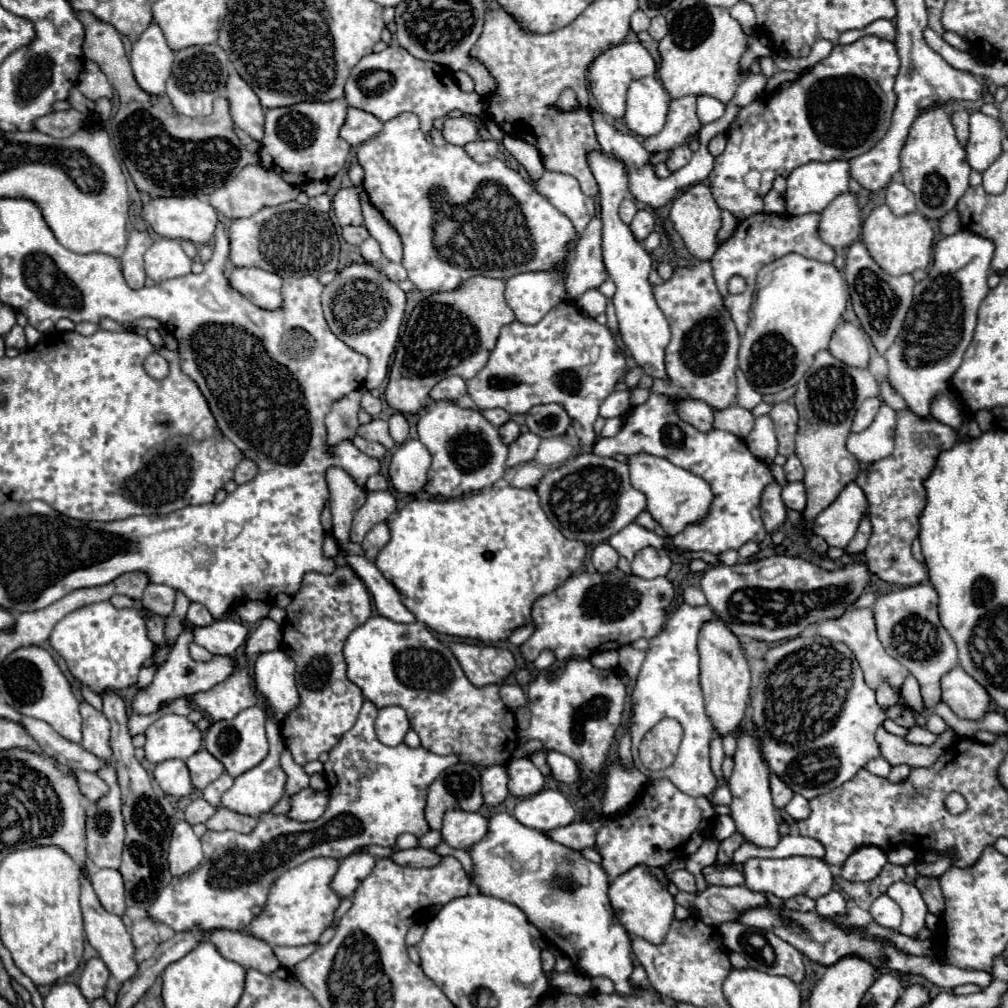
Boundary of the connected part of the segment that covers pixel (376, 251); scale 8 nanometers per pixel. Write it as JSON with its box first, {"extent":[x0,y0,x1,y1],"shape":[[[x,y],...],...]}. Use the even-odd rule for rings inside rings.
{"extent":[361,238,381,264],"shape":[[[367,238],[361,246],[361,256],[365,258],[367,264],[379,264],[381,262],[381,248],[379,248],[379,242],[375,238]]]}

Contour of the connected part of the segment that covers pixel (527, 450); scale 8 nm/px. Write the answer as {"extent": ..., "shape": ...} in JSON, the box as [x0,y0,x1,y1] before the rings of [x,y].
{"extent":[507,432,541,466],"shape":[[[525,432],[521,434],[511,446],[509,446],[509,456],[507,456],[507,466],[515,466],[515,464],[525,464],[531,462],[537,454],[537,448],[541,444],[541,438],[533,432]]]}

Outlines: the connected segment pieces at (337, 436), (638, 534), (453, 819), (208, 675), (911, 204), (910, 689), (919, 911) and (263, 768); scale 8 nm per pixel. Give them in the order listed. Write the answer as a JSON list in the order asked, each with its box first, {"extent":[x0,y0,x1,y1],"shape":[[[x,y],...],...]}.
[{"extent":[327,388,365,444],"shape":[[[359,388],[351,392],[351,396],[343,396],[343,400],[339,400],[339,404],[335,404],[335,408],[331,408],[331,412],[327,414],[329,444],[337,444],[339,440],[353,440],[353,436],[357,434],[357,428],[359,428],[357,410],[359,410],[359,398],[363,392],[365,388]]]},{"extent":[607,524,675,560],"shape":[[[629,524],[625,526],[621,532],[613,534],[609,540],[607,540],[621,556],[625,556],[627,560],[631,560],[639,550],[647,548],[647,546],[653,546],[653,548],[669,548],[671,552],[675,552],[673,546],[669,546],[667,538],[665,536],[659,536],[655,534],[653,530],[647,530],[639,524]]]},{"extent":[441,810,487,850],"shape":[[[447,810],[443,816],[441,836],[451,848],[469,850],[487,834],[487,820],[479,812]]]},{"extent":[131,630,233,714],"shape":[[[187,630],[183,632],[179,638],[177,638],[177,644],[173,646],[169,658],[167,658],[167,664],[161,666],[153,678],[153,682],[145,688],[145,690],[139,690],[131,702],[131,710],[135,714],[155,714],[159,712],[161,708],[165,708],[167,704],[171,704],[173,700],[177,698],[183,698],[183,696],[193,696],[195,692],[205,692],[209,688],[213,688],[215,684],[223,682],[227,676],[231,676],[233,672],[233,660],[229,656],[213,656],[213,660],[209,662],[195,662],[191,656],[189,656],[189,644],[193,640],[193,630]]]},{"extent":[885,182,915,216],"shape":[[[891,182],[885,190],[885,204],[891,208],[893,214],[903,216],[909,212],[915,212],[915,196],[913,192],[901,184],[901,182]]]},{"extent":[901,678,927,714],"shape":[[[907,678],[903,688],[901,688],[901,696],[903,696],[903,702],[905,702],[905,708],[911,708],[915,710],[917,714],[925,714],[927,708],[923,704],[923,698],[921,698],[921,692],[919,692],[919,684],[915,678]]]},{"extent":[887,880,927,938],"shape":[[[903,880],[903,882],[895,882],[887,890],[887,894],[903,910],[903,922],[899,926],[899,934],[917,938],[917,932],[925,926],[925,916],[927,916],[927,906],[923,904],[923,898],[921,898],[919,890],[911,882]]]},{"extent":[221,702,287,816],"shape":[[[265,702],[265,710],[269,714],[269,718],[267,718],[267,740],[271,744],[271,750],[269,750],[267,758],[261,764],[257,764],[255,768],[251,768],[247,772],[243,772],[241,776],[237,776],[235,784],[221,796],[221,806],[229,808],[233,812],[245,814],[245,816],[261,816],[263,812],[269,812],[279,802],[279,798],[285,792],[285,780],[287,780],[287,776],[285,776],[285,772],[279,766],[279,754],[281,754],[279,724],[277,724],[277,720],[273,716],[273,710],[271,710],[271,706],[267,702]]]}]

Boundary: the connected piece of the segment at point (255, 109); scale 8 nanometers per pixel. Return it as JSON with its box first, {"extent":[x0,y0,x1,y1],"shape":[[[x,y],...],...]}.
{"extent":[227,74,265,140],"shape":[[[231,74],[227,80],[227,100],[235,126],[245,130],[251,138],[261,140],[265,112],[251,86],[239,74]]]}

